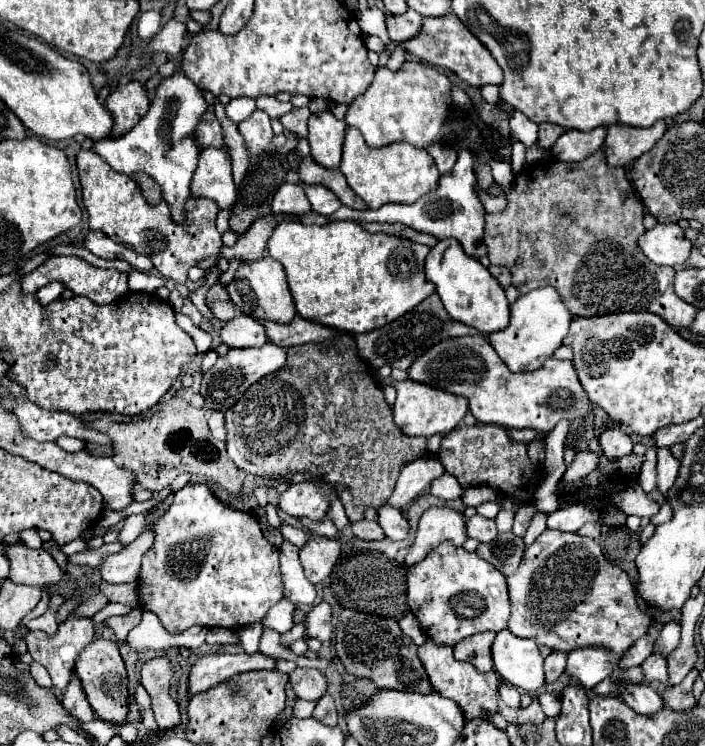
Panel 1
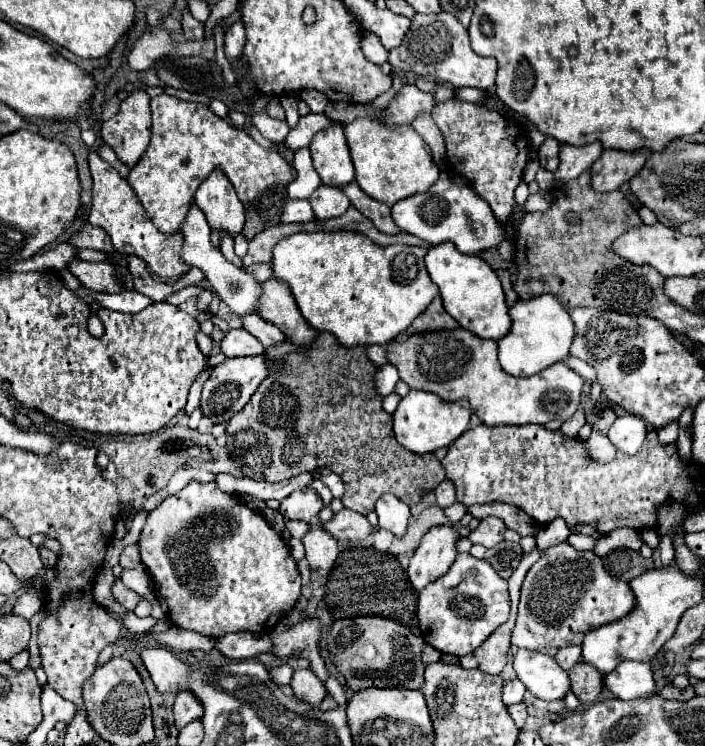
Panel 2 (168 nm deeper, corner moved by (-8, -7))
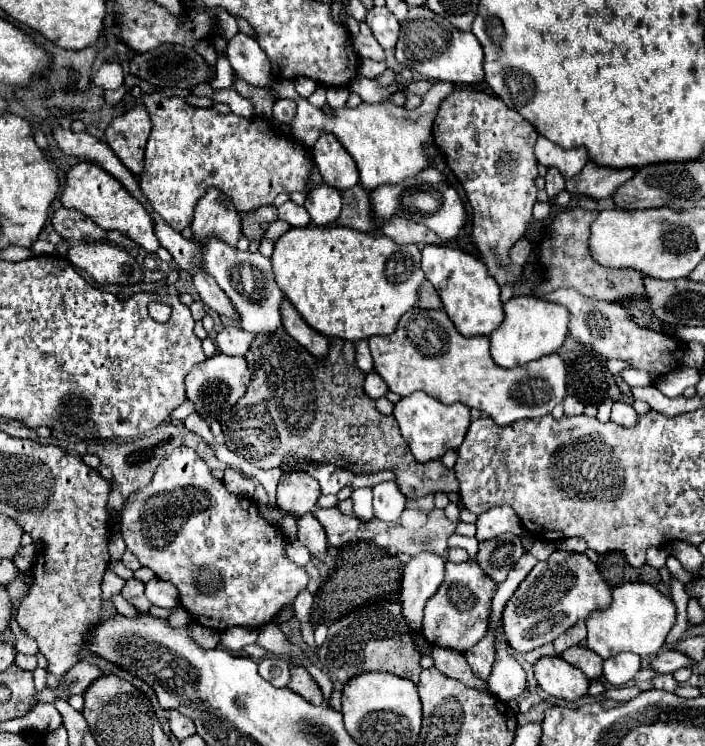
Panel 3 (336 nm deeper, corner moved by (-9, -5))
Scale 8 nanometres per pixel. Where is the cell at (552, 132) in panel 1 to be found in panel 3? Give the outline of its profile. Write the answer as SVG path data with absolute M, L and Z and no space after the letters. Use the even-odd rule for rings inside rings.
M549 169L549 173L547 173L547 177L545 177L545 181L547 181L547 195L549 195L549 201L553 203L553 199L565 189L565 179L563 179L563 175L559 173L559 169Z

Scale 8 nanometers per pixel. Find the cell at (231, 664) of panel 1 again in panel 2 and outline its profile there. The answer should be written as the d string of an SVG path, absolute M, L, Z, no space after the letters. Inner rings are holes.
M180 691L174 703L174 719L176 727L184 727L186 723L202 717L202 703L198 703L192 691Z

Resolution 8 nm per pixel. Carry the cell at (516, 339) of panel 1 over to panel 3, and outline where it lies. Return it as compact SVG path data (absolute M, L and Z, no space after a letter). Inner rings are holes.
M511 297L505 305L505 319L497 331L489 335L491 341L491 357L501 367L517 367L527 365L543 355L557 353L569 333L569 311L563 305L549 303L537 297Z

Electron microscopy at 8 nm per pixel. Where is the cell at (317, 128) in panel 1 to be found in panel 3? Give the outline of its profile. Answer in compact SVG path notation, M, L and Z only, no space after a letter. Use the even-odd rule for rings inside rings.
M325 133L313 145L313 159L323 177L323 183L345 191L359 183L359 173L353 157L335 139L335 135Z

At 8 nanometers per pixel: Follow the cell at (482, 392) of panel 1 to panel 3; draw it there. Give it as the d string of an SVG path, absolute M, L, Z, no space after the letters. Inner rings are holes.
M411 309L399 319L393 335L369 337L367 343L375 361L375 371L393 393L403 397L403 393L425 391L447 405L459 401L487 413L497 425L543 417L551 413L567 393L567 367L559 355L553 353L551 357L541 357L541 361L531 361L531 365L503 369L493 363L487 337L463 337L441 309Z

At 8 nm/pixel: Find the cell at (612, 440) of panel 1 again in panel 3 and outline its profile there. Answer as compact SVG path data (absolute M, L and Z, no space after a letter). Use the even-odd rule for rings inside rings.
M617 401L611 411L611 421L617 425L623 425L623 427L633 427L637 423L637 413L629 403Z

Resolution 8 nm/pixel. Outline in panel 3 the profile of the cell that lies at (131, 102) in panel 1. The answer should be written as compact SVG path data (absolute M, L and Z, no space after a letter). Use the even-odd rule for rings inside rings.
M135 105L125 115L113 119L113 123L105 133L107 145L135 177L139 177L139 173L143 171L143 155L149 131L151 131L151 121L147 117L145 107Z

